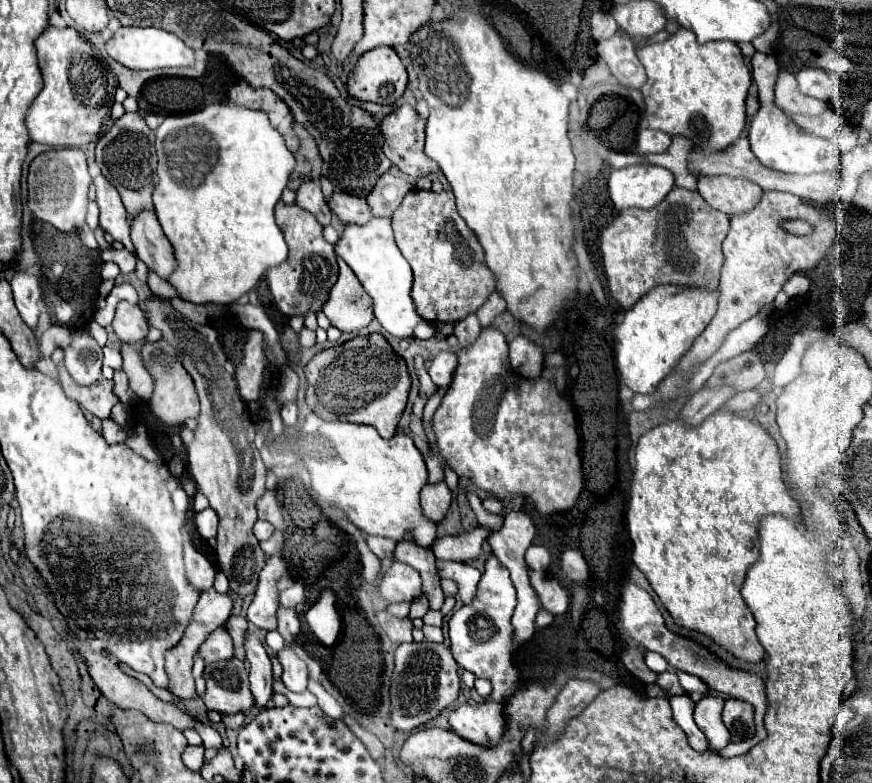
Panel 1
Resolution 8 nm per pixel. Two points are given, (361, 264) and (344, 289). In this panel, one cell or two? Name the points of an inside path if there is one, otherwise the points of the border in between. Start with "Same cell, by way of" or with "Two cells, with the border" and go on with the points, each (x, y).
Two cells, with the border (337, 257), (347, 262), (347, 265), (351, 267), (357, 279), (359, 279), (365, 291), (371, 297), (374, 317)

